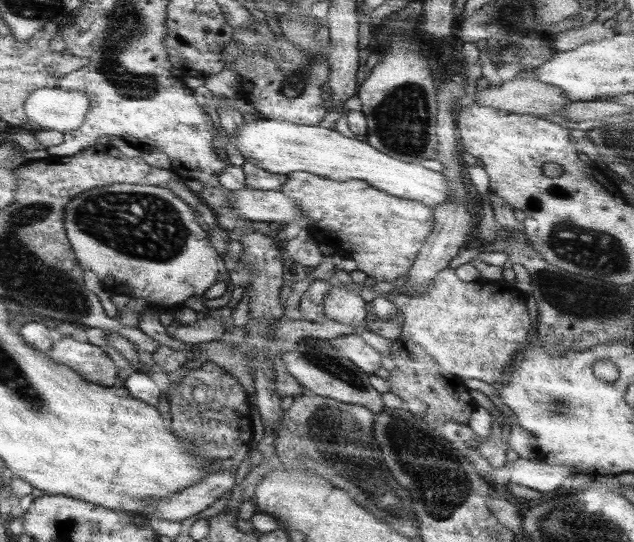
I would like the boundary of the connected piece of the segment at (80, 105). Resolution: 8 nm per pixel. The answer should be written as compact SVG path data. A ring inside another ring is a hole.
M39 88L31 92L24 103L27 128L33 132L54 129L66 135L80 128L89 107L89 96L82 91Z

